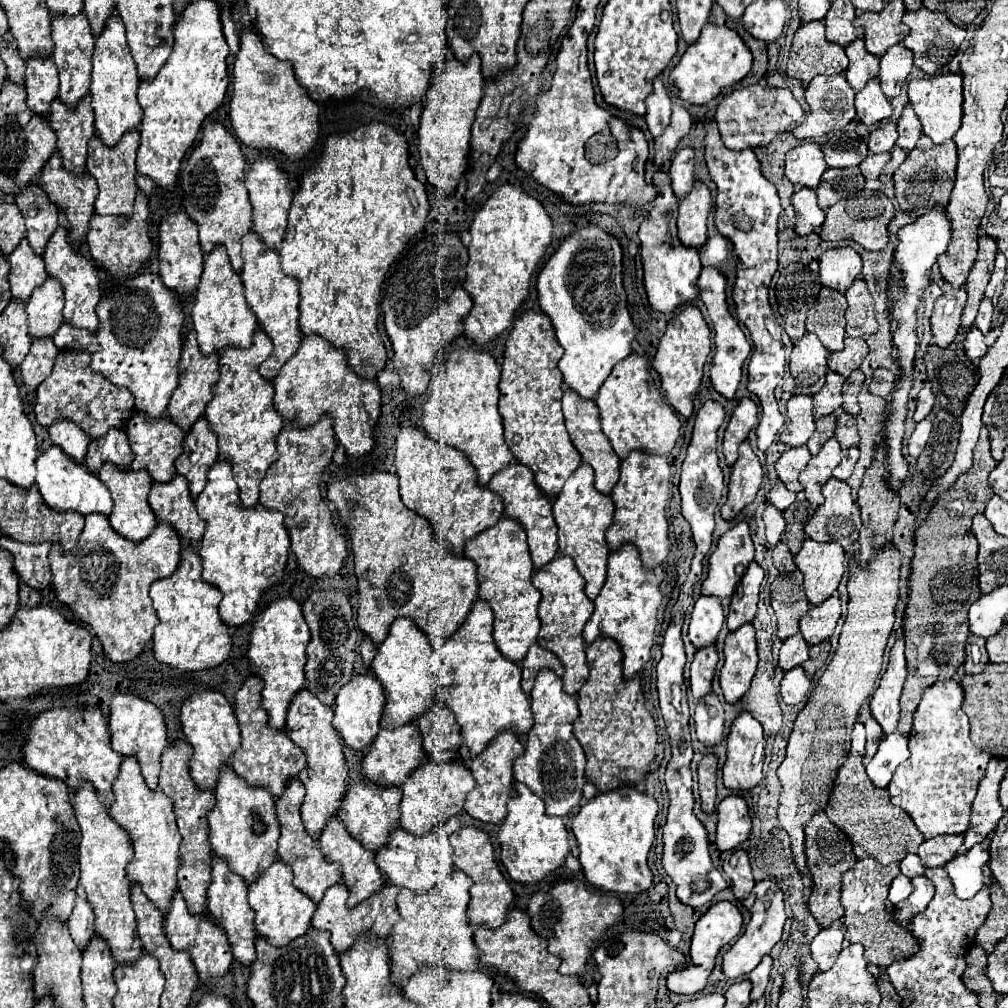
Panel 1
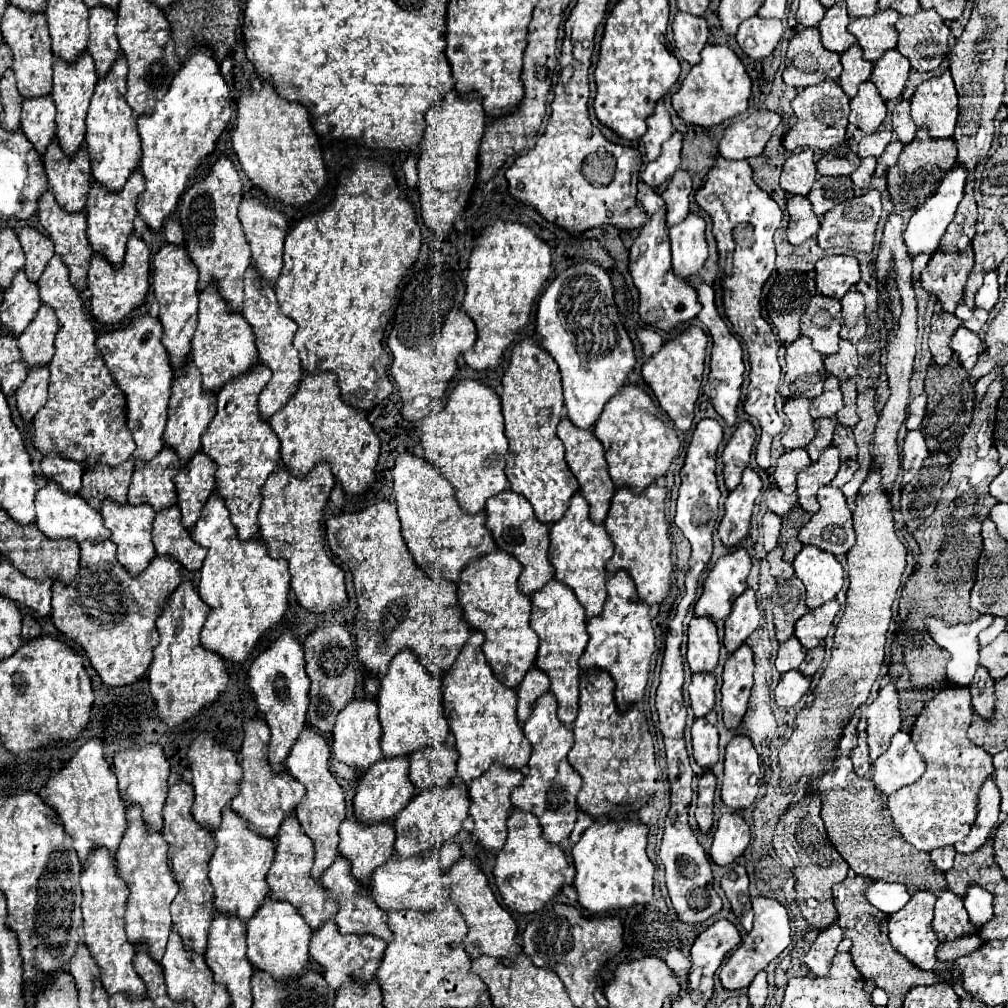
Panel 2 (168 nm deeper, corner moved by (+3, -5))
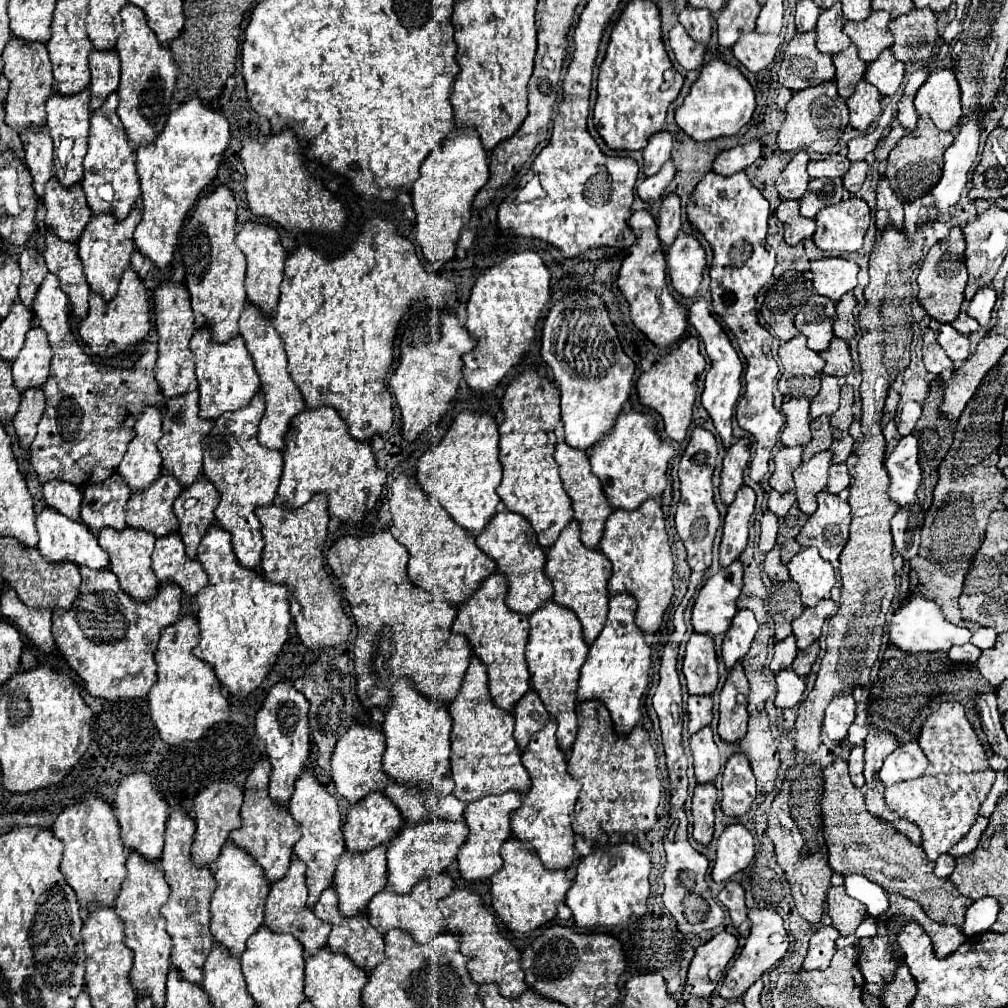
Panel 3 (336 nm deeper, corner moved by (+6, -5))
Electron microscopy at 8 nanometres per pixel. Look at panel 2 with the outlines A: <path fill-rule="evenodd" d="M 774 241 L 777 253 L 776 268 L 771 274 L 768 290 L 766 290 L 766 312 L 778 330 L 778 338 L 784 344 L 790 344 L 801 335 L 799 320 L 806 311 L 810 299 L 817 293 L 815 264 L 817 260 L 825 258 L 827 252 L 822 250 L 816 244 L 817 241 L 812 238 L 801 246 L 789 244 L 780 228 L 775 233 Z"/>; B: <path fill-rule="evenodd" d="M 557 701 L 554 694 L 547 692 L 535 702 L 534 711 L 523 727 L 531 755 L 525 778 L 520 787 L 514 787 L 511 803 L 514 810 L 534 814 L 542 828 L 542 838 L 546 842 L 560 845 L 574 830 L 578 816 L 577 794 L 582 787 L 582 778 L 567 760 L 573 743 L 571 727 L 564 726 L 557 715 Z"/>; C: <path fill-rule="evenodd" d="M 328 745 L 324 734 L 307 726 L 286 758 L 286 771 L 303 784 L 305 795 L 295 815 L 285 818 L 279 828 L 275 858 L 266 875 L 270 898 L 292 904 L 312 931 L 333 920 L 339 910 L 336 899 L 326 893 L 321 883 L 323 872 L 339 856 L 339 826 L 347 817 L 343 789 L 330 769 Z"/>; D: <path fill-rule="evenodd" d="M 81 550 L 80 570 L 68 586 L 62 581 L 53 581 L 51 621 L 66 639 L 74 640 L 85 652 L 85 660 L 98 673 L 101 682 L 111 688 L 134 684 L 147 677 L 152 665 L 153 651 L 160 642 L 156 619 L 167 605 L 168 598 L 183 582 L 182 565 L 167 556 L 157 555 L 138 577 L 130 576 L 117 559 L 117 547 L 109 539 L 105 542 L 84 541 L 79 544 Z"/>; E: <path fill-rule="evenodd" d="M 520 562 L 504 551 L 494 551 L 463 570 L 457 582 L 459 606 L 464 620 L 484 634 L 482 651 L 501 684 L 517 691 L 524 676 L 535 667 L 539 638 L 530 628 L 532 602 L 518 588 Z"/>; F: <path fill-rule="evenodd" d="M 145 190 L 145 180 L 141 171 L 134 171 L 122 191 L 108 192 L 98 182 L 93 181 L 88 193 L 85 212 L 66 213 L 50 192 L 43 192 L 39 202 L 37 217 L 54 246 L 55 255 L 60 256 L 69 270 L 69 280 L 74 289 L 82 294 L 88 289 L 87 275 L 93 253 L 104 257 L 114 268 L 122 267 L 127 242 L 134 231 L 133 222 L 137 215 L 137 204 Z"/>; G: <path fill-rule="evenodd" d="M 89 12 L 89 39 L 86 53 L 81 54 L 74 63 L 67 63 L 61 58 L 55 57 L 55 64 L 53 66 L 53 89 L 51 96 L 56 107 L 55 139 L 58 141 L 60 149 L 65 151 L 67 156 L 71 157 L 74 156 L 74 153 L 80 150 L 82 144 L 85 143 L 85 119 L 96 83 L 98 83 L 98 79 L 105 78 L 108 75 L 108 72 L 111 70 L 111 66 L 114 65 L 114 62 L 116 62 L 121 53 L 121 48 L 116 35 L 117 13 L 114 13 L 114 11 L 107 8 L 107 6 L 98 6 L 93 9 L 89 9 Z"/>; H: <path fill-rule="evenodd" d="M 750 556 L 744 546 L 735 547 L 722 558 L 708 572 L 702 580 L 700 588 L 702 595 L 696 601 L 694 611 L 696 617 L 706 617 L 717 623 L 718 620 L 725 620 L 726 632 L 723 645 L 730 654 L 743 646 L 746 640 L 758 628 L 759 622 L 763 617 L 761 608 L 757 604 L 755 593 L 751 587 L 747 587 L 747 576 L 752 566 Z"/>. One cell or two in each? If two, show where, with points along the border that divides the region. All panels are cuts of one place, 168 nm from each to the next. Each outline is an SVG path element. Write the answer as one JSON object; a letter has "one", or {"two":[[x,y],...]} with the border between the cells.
{"A":"one","B":"one","C":{"two":[[295,815],[294,817],[301,831],[312,843],[314,858],[309,871],[320,883]]},"D":"one","E":"one","F":{"two":[[85,212],[85,234],[93,252]]},"G":{"two":[[87,50],[93,60],[95,72],[99,78]]},"H":{"two":[[747,587],[733,601],[731,611],[725,618],[725,621]]}}

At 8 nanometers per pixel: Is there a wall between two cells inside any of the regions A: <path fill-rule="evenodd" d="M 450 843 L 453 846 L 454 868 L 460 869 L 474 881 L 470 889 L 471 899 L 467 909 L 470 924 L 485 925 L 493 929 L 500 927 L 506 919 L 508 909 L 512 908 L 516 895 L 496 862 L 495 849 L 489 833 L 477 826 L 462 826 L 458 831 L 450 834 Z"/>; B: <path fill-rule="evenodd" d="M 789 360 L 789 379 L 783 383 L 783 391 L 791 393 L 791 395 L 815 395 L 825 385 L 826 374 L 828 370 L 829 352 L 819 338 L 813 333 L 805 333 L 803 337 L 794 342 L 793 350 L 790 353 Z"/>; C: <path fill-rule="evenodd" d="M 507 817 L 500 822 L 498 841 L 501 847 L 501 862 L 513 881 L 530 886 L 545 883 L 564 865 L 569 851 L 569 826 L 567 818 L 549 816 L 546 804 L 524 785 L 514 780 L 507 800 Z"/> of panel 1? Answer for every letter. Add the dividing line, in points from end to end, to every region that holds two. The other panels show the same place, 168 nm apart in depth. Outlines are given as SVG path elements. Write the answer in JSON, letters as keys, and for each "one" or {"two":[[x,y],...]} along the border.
{"A":"one","B":"one","C":"one"}

